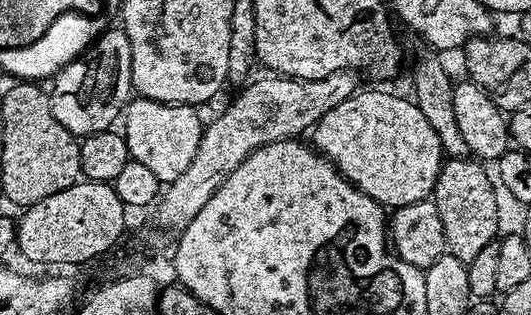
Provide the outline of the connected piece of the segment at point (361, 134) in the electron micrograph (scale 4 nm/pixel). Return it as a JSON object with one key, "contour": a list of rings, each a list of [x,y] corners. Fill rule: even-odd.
{"contour":[[[374,89],[359,90],[347,101],[342,101],[336,108],[330,109],[312,129],[312,135],[322,138],[320,145],[318,144],[321,154],[329,159],[354,187],[360,188],[366,196],[377,199],[387,208],[397,209],[433,196],[434,186],[444,162],[444,152],[440,137],[413,98],[401,99],[398,95],[389,95],[386,91]],[[378,163],[387,163],[386,175],[390,178],[390,183],[384,184],[379,191]]]}

